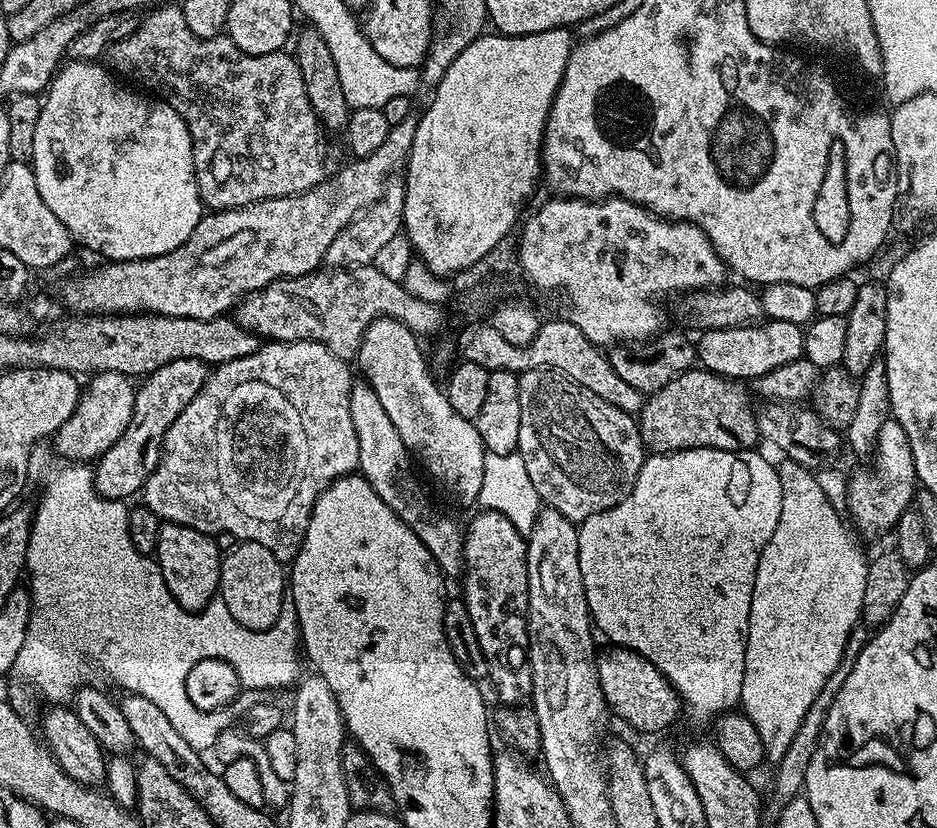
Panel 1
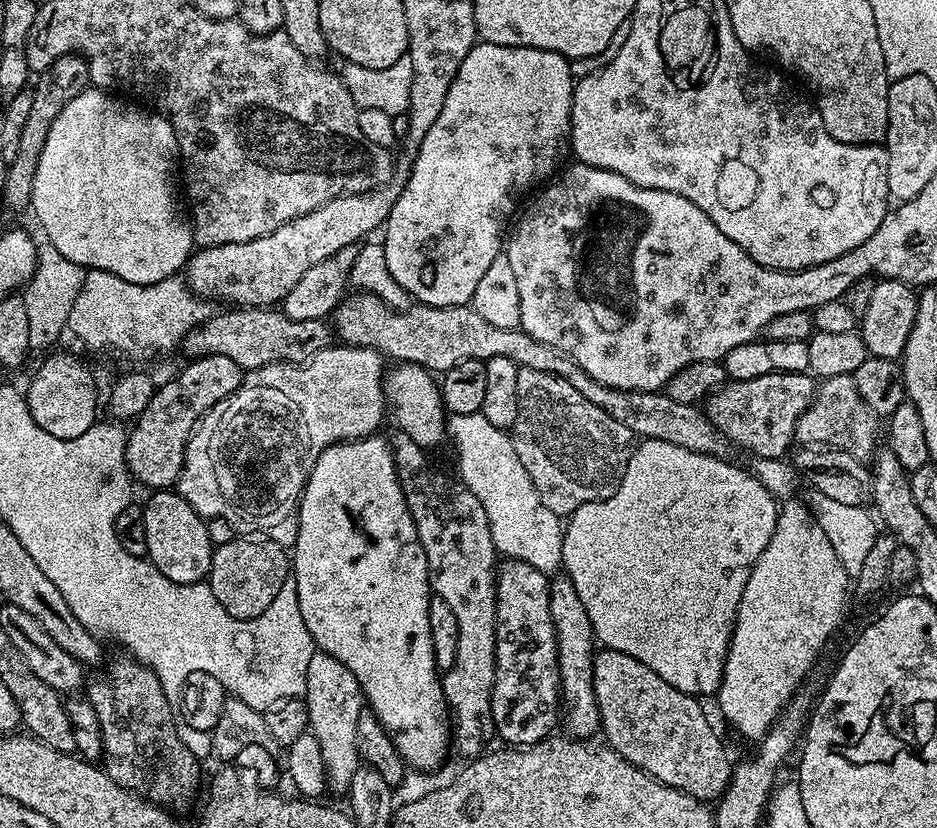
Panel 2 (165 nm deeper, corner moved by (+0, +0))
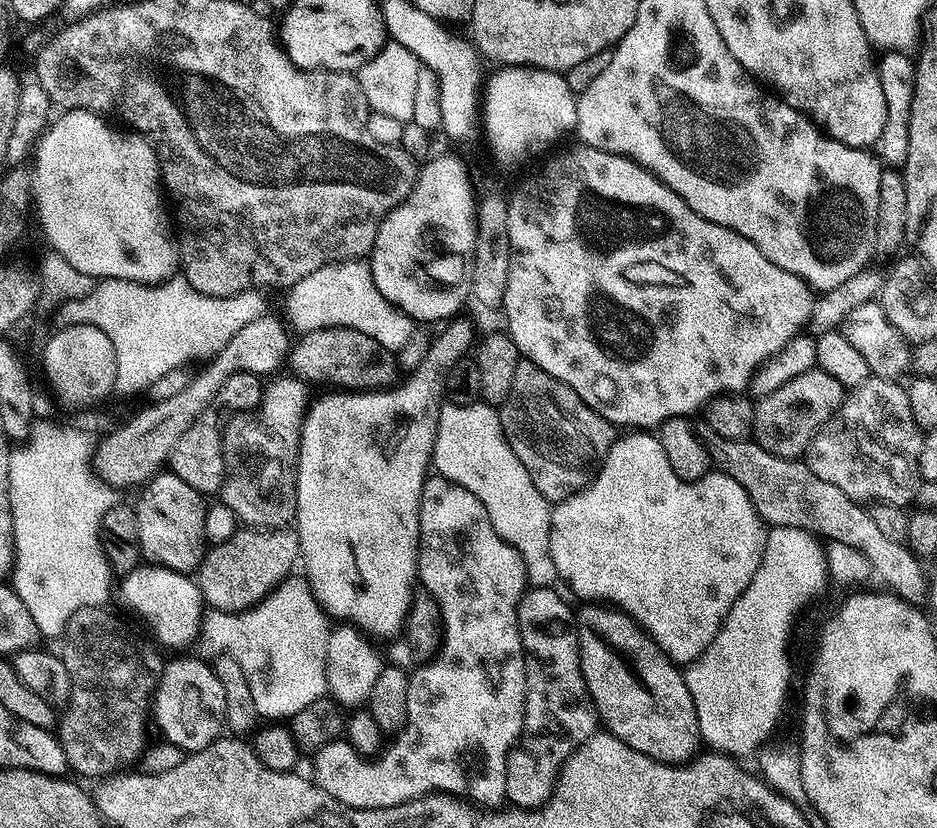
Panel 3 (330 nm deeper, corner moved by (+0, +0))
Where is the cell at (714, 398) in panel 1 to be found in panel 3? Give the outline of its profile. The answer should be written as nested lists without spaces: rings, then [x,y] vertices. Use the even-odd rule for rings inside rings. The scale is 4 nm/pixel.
[[[811,368],[806,374],[798,374],[798,378],[793,378],[792,381],[786,382],[786,386],[774,390],[774,394],[766,394],[755,401],[754,439],[756,443],[762,446],[762,450],[766,450],[778,458],[786,458],[787,460],[801,459],[807,453],[816,431],[836,413],[845,395],[846,389],[842,386],[842,382],[830,378],[830,374],[826,374],[821,368]]]

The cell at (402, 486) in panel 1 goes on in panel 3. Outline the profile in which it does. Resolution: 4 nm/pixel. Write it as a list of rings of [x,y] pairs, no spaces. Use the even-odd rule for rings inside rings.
[[[439,474],[429,475],[422,486],[420,495],[420,509],[418,510],[418,522],[420,523],[420,553],[416,559],[416,571],[418,573],[419,583],[425,590],[432,595],[434,602],[438,602],[440,613],[444,619],[444,638],[440,642],[440,650],[436,657],[430,661],[421,663],[420,668],[414,671],[408,677],[408,693],[406,694],[406,722],[399,732],[395,733],[396,740],[387,745],[381,751],[380,755],[372,758],[359,756],[348,744],[347,739],[341,738],[331,740],[326,746],[322,746],[314,753],[316,760],[312,764],[311,779],[330,798],[342,802],[347,808],[365,808],[374,810],[375,808],[389,808],[398,806],[407,800],[416,800],[420,796],[429,794],[447,794],[449,796],[461,797],[476,806],[500,806],[506,800],[506,762],[508,761],[508,752],[519,741],[524,730],[524,699],[526,698],[526,666],[524,665],[524,647],[522,638],[518,630],[518,618],[516,611],[520,605],[520,599],[524,597],[526,585],[528,584],[528,575],[526,566],[514,550],[500,537],[498,530],[490,526],[490,514],[486,514],[486,506],[478,502],[470,490],[458,486],[458,482],[450,482],[446,477]]]

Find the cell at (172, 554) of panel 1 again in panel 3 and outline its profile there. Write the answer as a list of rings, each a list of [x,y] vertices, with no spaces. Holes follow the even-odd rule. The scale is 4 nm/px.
[[[161,471],[139,489],[140,497],[134,500],[138,514],[138,538],[145,561],[172,571],[192,574],[204,561],[206,541],[202,526],[206,523],[205,493],[182,482],[173,472]]]

